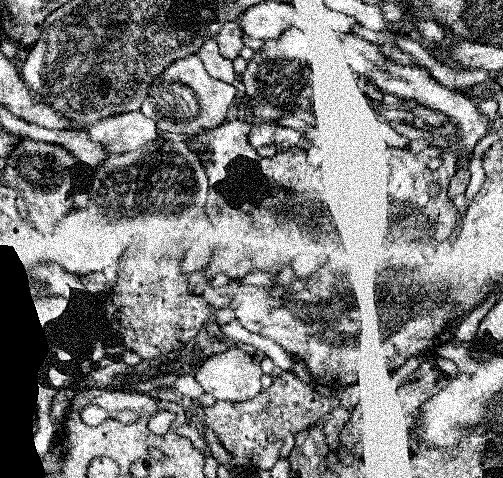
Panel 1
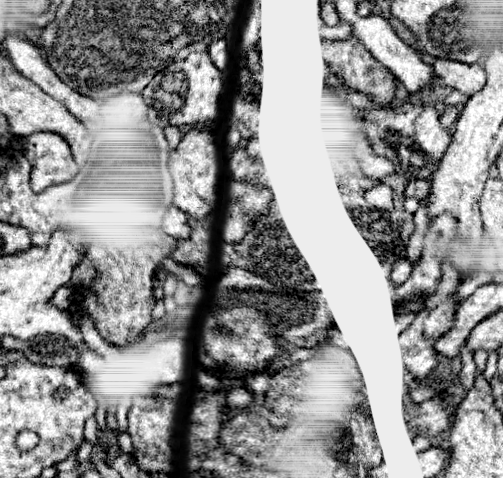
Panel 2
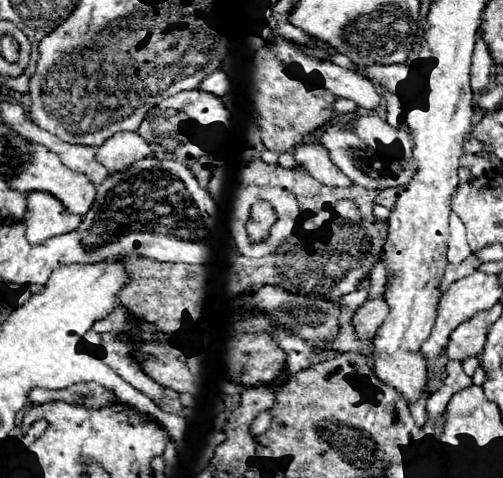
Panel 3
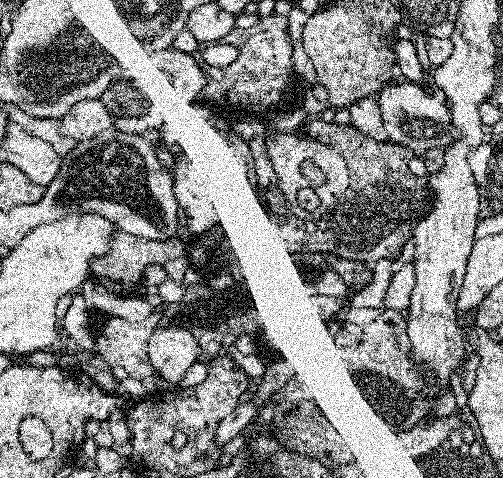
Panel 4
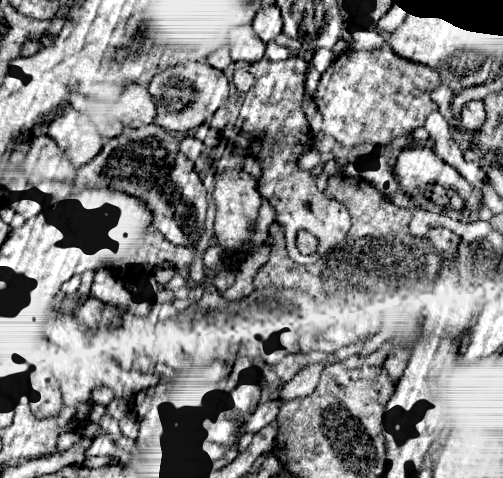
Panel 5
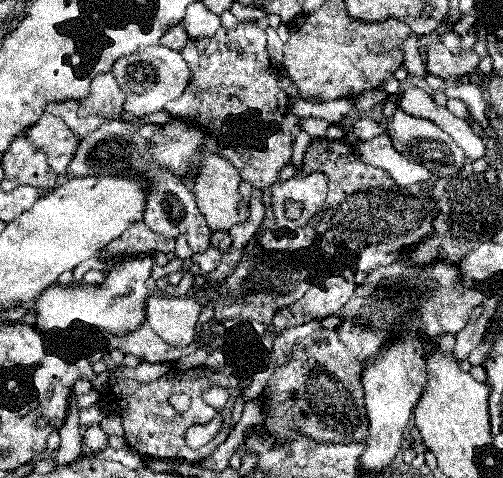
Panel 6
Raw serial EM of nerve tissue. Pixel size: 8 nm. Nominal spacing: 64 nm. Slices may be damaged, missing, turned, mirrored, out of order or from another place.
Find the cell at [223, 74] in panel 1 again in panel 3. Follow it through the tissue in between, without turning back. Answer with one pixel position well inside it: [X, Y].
[216, 84]

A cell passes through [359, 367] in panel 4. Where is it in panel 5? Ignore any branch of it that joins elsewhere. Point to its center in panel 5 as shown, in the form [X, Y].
[333, 437]

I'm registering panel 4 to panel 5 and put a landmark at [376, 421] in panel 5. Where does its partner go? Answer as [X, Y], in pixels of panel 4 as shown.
[398, 368]

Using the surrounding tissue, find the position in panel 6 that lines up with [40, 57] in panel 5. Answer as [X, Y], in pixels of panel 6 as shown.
[1, 60]

